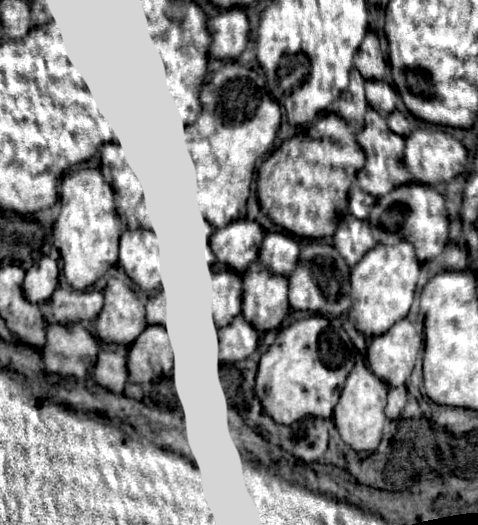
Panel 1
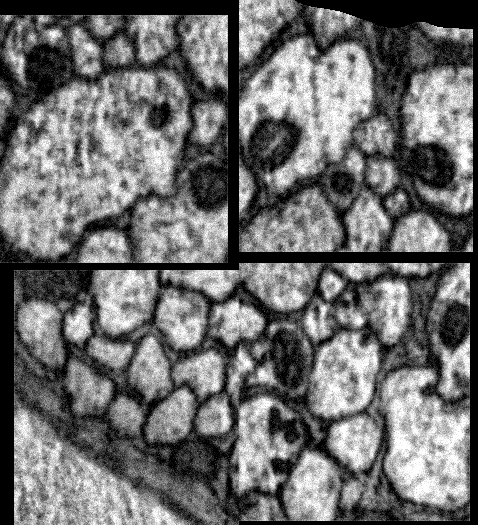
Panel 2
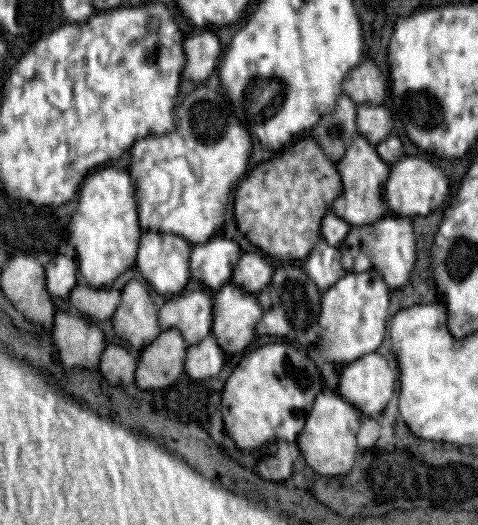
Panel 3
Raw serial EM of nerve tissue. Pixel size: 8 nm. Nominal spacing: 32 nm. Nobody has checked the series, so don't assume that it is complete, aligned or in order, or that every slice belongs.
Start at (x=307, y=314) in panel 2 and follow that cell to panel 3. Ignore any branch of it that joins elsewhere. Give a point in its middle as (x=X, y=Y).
(x=323, y=266)

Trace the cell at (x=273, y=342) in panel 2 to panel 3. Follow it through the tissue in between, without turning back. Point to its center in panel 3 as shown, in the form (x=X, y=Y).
(x=291, y=305)

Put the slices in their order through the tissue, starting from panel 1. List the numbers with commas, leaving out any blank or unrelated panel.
1, 3, 2

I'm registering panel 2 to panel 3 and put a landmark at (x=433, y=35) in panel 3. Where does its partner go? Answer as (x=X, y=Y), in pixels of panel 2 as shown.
(x=447, y=92)

